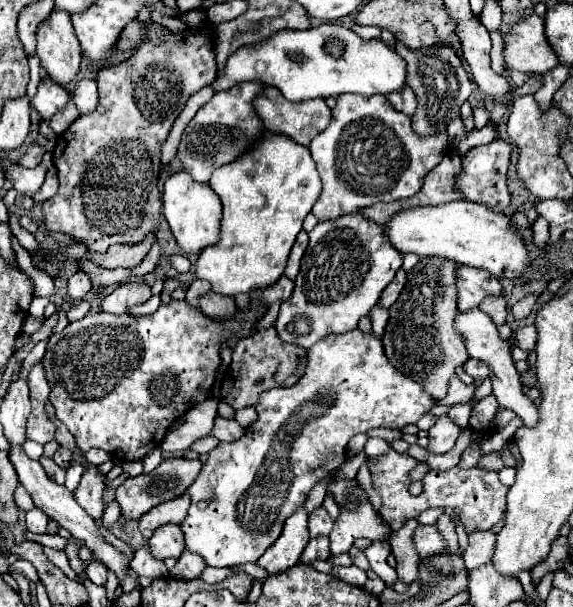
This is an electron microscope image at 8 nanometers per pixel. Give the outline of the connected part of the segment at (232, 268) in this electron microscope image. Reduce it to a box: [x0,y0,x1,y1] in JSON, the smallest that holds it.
[195,132,321,296]

